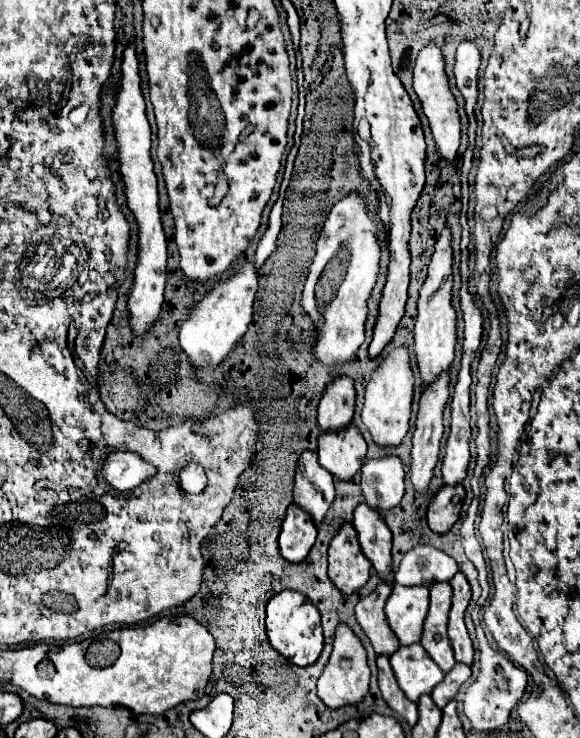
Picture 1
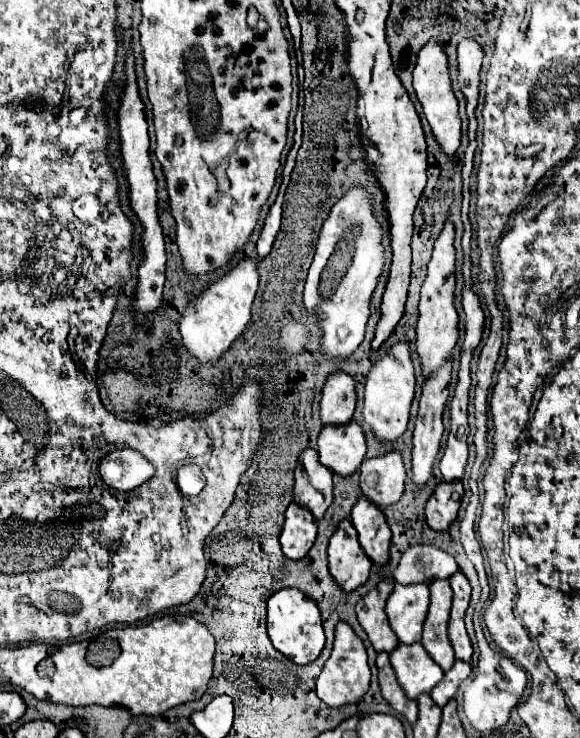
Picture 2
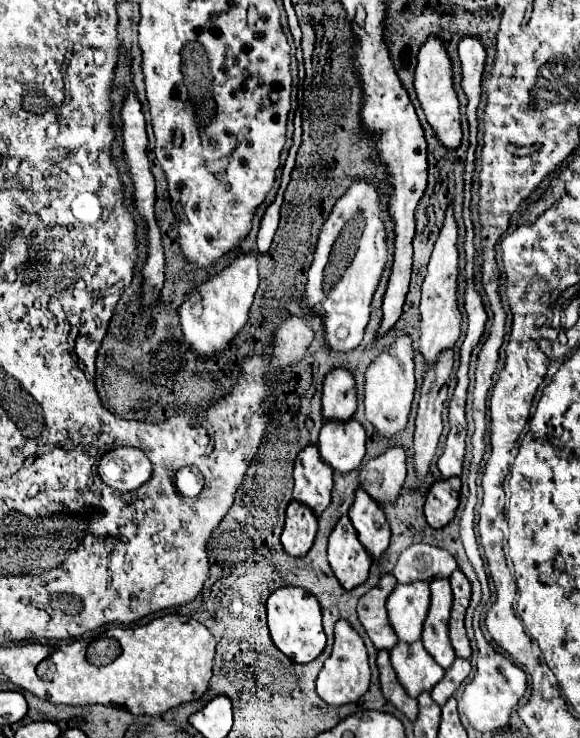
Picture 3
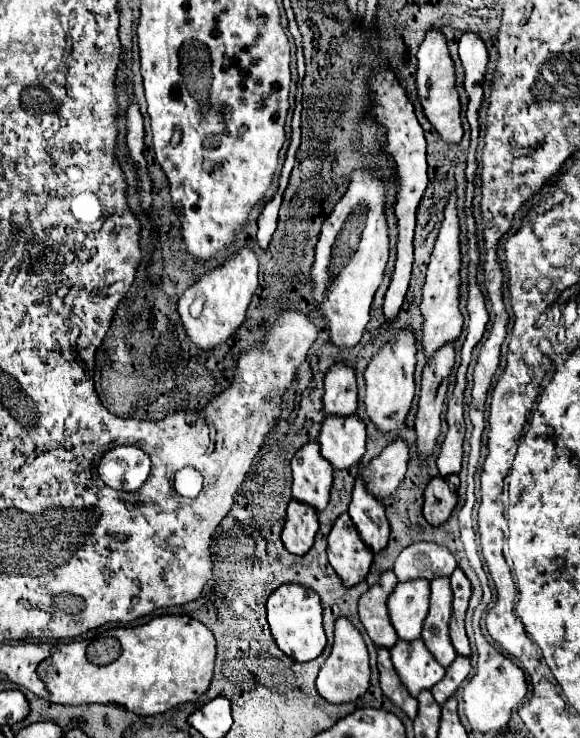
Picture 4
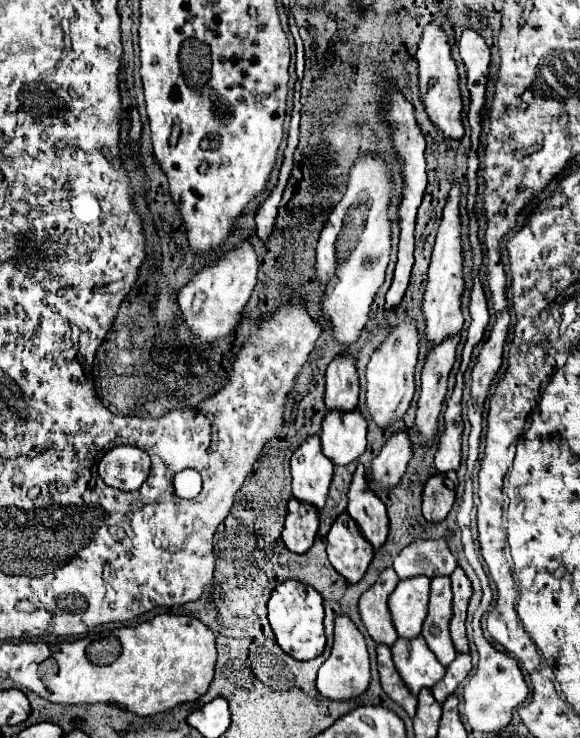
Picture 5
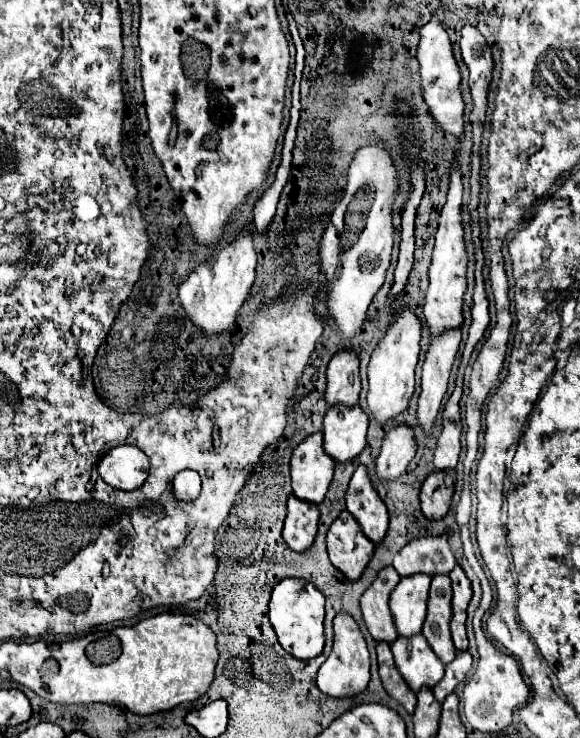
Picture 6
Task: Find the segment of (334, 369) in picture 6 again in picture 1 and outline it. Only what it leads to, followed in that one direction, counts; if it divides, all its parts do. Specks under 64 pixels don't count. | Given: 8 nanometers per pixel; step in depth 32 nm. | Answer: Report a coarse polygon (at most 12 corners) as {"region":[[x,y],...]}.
{"region":[[352,378],[328,384],[318,406],[320,432],[346,428],[354,414]]}

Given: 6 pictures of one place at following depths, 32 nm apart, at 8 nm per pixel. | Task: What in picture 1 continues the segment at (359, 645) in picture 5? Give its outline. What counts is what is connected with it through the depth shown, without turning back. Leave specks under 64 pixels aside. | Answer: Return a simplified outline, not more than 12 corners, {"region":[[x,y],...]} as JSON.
{"region":[[346,624],[318,678],[328,708],[368,694],[366,650]]}

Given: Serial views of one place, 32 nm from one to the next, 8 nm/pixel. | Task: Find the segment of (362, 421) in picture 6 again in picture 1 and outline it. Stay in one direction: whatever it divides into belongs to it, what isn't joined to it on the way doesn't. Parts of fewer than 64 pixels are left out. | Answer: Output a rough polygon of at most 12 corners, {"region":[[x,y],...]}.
{"region":[[356,426],[320,436],[318,462],[352,480],[366,462]]}

